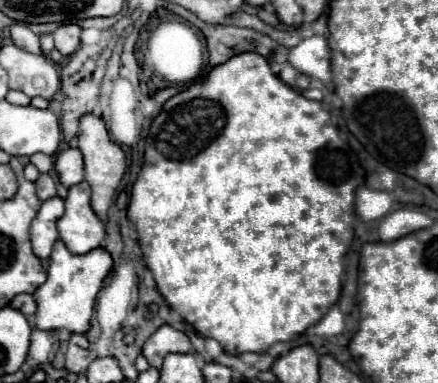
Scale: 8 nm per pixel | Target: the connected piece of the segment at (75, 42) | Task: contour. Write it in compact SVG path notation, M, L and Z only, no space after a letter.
M66 23L66 25L60 25L56 31L54 31L54 43L56 43L56 49L62 53L62 55L70 55L78 49L80 45L80 27L76 23Z

